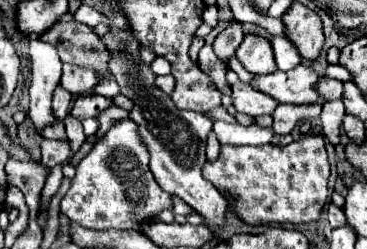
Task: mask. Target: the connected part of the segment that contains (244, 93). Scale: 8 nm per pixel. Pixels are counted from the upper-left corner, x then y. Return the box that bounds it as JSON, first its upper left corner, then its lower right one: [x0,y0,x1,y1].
[232,80,278,118]

